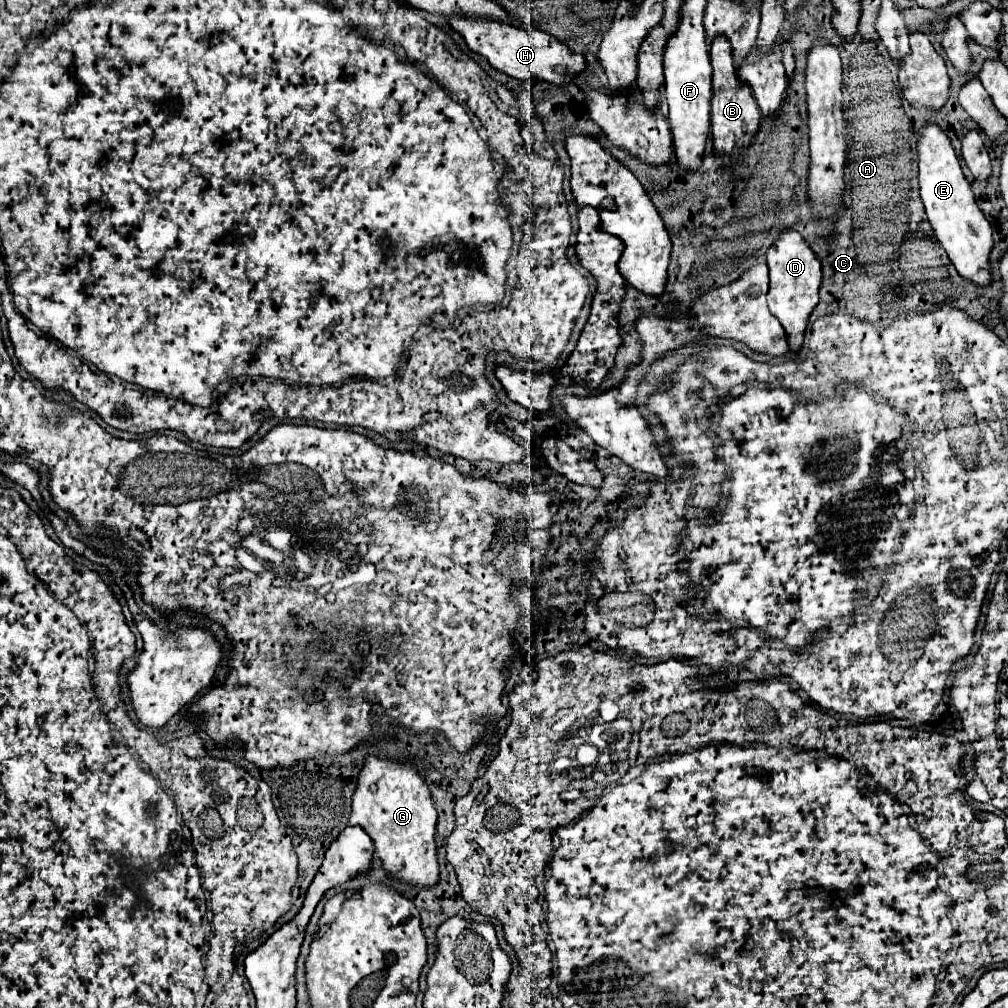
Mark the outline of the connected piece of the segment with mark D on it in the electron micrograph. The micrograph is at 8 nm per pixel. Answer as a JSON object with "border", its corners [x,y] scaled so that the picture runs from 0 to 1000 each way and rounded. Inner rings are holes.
{"border":[[[777,226],[773,236],[761,248],[761,264],[763,264],[763,308],[773,315],[775,323],[781,329],[781,339],[787,349],[795,347],[797,329],[801,323],[801,315],[813,300],[813,282],[814,282],[814,262],[807,252],[803,240],[787,226]]]}

